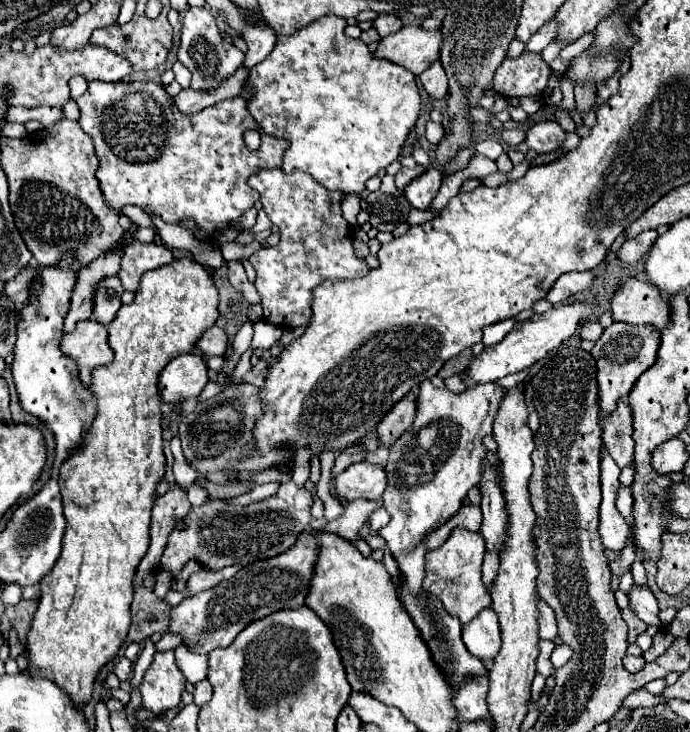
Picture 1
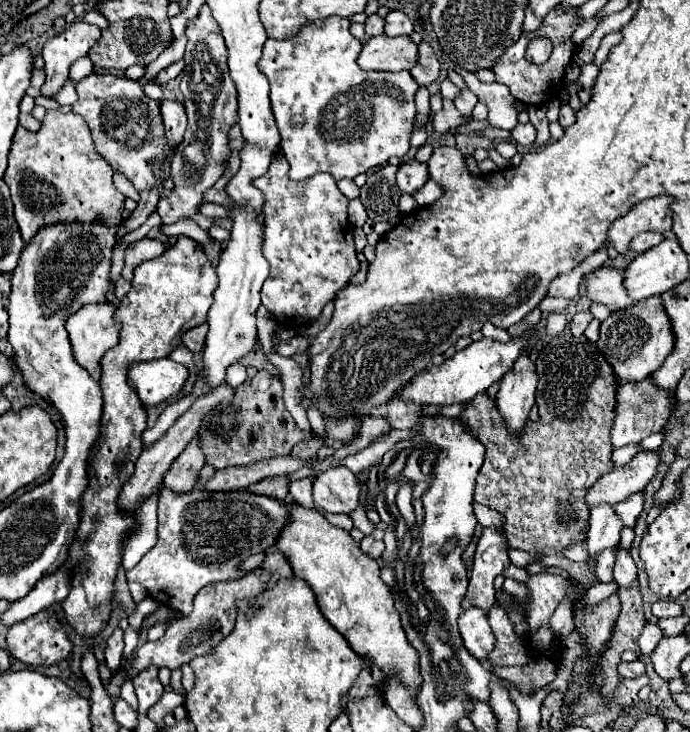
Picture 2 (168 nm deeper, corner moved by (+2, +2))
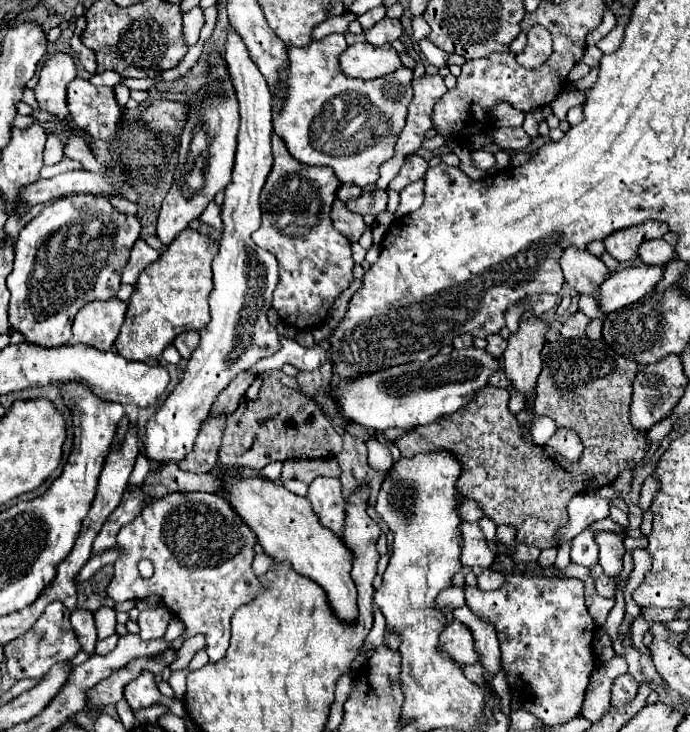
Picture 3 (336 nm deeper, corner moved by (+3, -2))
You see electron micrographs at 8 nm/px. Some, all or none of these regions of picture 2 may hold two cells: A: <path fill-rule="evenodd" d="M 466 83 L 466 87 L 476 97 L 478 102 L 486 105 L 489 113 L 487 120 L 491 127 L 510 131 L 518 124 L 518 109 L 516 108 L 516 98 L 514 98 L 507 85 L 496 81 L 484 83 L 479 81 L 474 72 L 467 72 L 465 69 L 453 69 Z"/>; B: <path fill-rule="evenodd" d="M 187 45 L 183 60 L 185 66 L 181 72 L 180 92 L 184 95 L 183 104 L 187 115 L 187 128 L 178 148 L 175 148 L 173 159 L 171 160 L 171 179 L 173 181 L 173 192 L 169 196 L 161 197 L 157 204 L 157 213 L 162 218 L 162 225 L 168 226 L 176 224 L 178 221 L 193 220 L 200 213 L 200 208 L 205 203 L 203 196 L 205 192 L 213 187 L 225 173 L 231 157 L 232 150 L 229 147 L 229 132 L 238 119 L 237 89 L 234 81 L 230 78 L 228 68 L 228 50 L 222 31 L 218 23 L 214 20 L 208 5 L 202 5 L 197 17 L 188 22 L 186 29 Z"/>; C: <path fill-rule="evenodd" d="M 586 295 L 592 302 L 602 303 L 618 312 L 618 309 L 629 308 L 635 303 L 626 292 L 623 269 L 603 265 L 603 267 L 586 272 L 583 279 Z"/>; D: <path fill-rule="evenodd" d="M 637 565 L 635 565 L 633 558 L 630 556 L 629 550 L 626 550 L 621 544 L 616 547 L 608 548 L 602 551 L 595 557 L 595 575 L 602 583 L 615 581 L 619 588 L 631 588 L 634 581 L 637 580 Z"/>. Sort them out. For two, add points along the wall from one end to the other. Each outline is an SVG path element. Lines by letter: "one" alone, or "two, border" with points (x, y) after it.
A: one
B: one
C: one
D: two, border (614, 549), (613, 565), (613, 580)

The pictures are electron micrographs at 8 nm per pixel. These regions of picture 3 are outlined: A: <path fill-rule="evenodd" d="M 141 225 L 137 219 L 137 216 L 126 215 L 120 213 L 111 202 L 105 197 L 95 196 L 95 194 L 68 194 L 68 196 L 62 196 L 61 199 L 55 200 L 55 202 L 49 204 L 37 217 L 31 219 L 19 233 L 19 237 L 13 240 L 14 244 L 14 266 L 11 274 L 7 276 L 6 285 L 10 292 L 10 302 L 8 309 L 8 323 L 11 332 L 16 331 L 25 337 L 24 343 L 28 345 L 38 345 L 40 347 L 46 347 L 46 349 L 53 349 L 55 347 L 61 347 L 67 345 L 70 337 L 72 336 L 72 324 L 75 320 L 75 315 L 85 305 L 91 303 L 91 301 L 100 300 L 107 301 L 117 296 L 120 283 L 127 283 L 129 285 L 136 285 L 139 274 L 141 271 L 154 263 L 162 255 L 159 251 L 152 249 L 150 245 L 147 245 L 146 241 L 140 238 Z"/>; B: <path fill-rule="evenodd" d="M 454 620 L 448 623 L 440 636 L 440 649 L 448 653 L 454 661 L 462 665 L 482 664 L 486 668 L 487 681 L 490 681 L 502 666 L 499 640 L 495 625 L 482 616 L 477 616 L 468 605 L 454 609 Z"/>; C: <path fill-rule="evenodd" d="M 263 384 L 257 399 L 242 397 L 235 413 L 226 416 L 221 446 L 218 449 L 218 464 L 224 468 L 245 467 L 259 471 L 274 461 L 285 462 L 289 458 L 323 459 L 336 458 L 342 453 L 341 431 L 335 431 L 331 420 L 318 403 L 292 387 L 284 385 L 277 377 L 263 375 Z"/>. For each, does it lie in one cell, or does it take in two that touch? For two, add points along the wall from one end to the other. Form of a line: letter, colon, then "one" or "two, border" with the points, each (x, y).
A: two, border (140, 238), (130, 249), (128, 260), (120, 274), (120, 282)
B: two, border (454, 620), (460, 621), (470, 630), (480, 663)
C: one

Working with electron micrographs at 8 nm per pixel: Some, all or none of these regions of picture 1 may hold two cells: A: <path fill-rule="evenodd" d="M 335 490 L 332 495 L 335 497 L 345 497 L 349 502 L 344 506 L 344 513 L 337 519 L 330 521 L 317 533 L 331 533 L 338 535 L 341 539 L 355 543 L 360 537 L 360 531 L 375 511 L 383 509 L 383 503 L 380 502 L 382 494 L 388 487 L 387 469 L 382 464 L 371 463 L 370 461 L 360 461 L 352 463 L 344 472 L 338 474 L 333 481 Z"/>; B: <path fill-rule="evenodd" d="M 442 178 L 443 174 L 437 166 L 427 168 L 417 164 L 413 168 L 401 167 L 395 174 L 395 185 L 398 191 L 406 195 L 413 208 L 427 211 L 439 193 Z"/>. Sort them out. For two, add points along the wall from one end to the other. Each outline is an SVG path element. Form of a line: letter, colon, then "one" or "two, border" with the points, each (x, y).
A: two, border (379, 501), (355, 498), (349, 502)
B: two, border (428, 168), (425, 172), (414, 178), (403, 191)

